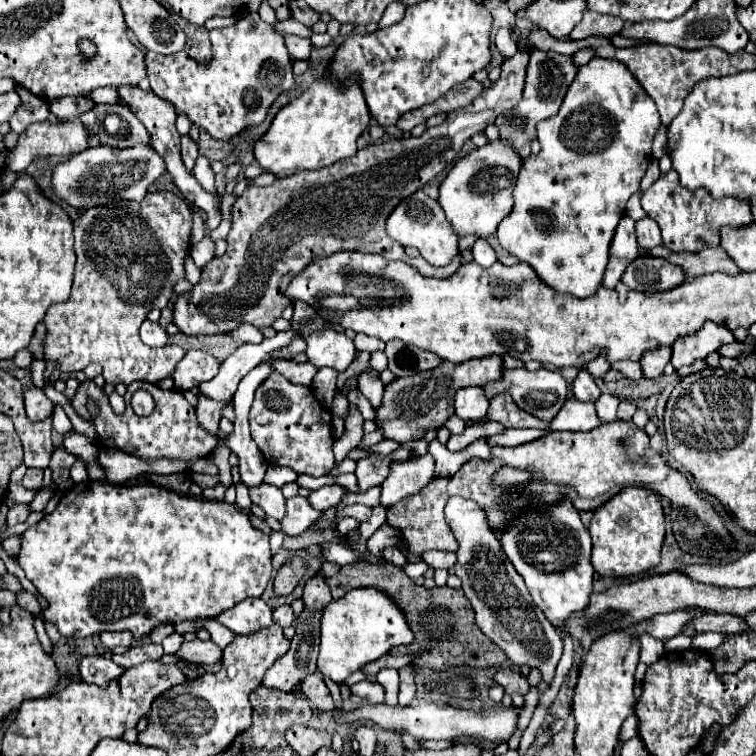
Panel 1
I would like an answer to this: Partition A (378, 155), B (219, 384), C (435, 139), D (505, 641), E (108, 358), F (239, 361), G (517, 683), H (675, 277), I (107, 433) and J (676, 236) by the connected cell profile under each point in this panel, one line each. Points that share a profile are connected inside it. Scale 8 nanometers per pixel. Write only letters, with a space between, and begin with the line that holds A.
A C
B F
D
E
G
H
I
J

